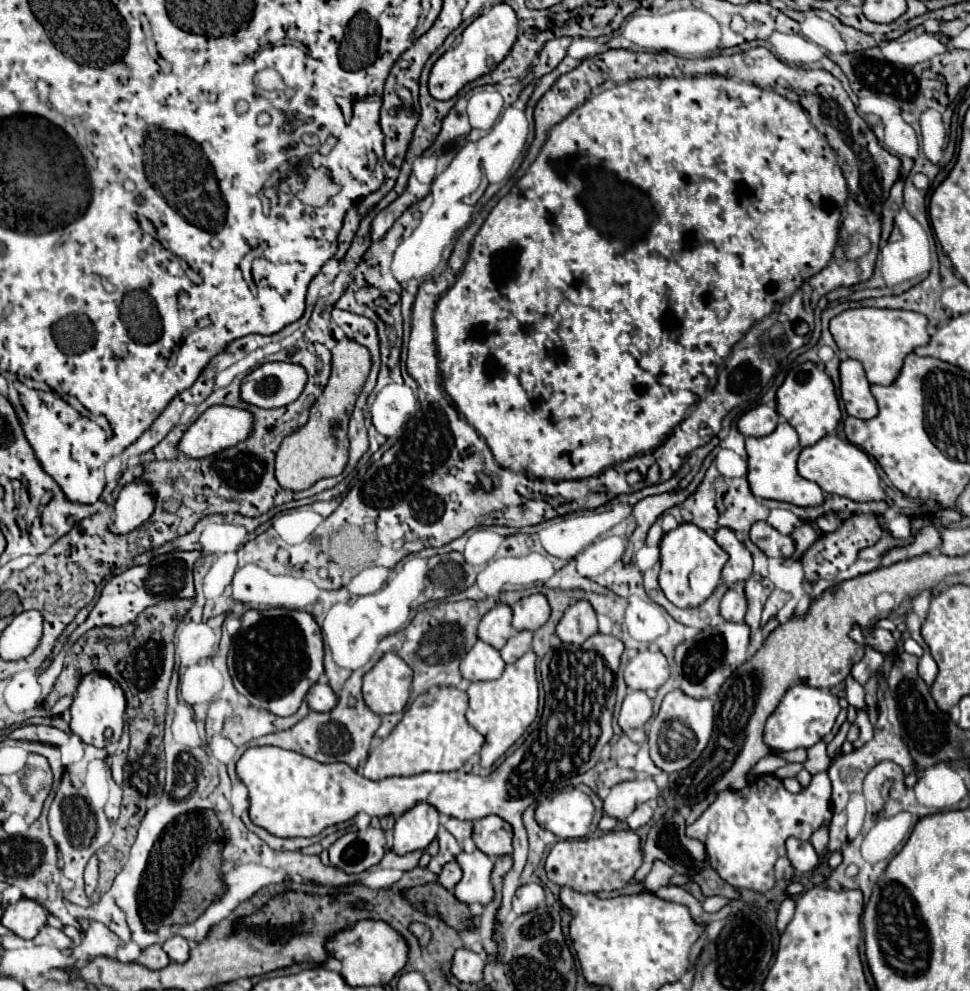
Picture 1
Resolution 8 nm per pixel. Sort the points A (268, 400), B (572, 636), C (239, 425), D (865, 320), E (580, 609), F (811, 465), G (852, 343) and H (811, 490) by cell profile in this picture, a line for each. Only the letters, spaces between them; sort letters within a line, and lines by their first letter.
A
B E
C
D G
F
H

